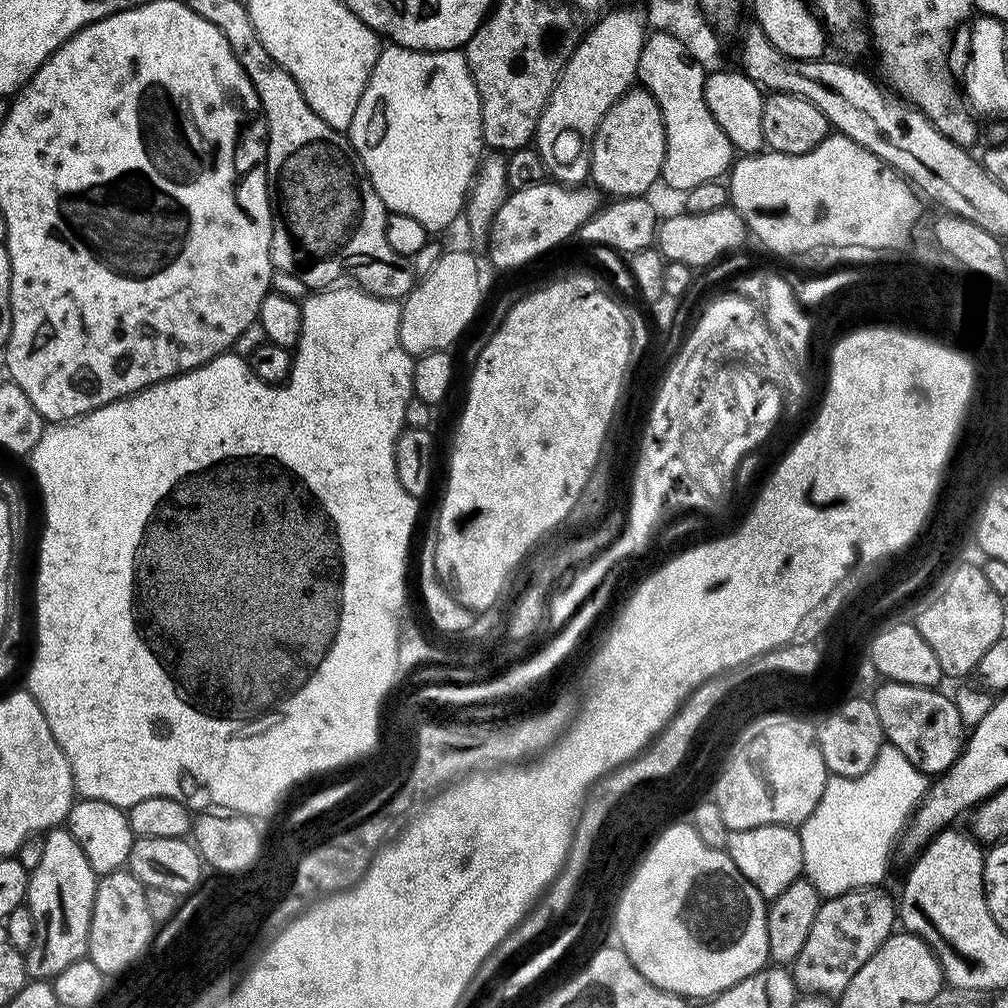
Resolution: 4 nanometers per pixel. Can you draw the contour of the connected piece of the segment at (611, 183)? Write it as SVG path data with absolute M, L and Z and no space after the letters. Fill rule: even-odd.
M633 86L602 118L592 140L590 180L601 193L612 198L644 196L652 183L661 179L666 154L666 130L662 110L645 88Z

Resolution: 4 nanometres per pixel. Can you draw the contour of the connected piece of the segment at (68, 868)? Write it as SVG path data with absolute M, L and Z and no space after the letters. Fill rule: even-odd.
M67 827L51 829L40 846L42 856L31 867L26 897L26 907L34 914L36 937L28 947L24 961L32 980L52 982L71 963L88 955L88 935L98 873L90 866L86 854L82 854L82 846L78 846Z

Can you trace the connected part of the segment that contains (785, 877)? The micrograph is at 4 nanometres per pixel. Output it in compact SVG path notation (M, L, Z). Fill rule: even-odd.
M786 824L758 826L750 830L729 831L726 845L728 856L742 870L748 879L765 898L782 894L790 882L801 879L804 870L802 842L800 833L795 827Z

